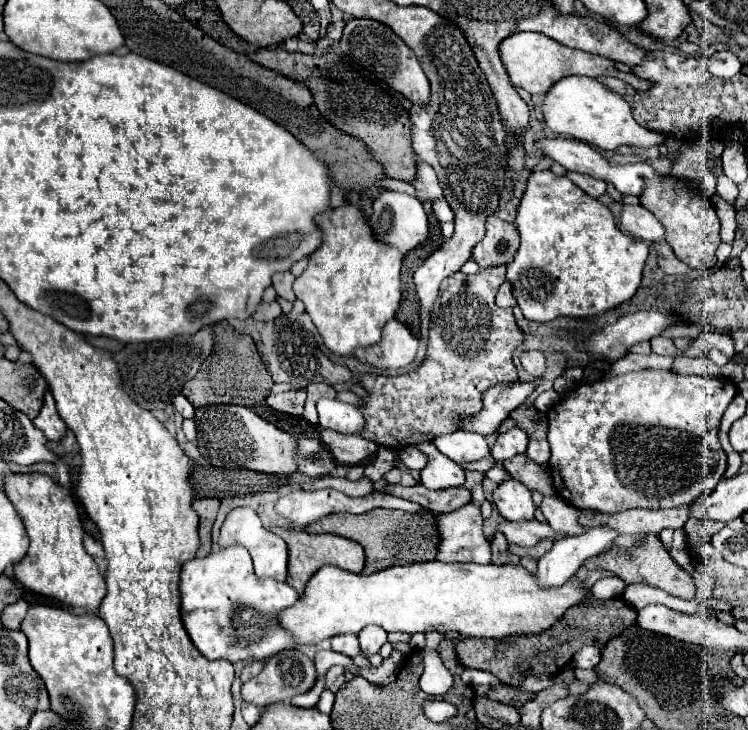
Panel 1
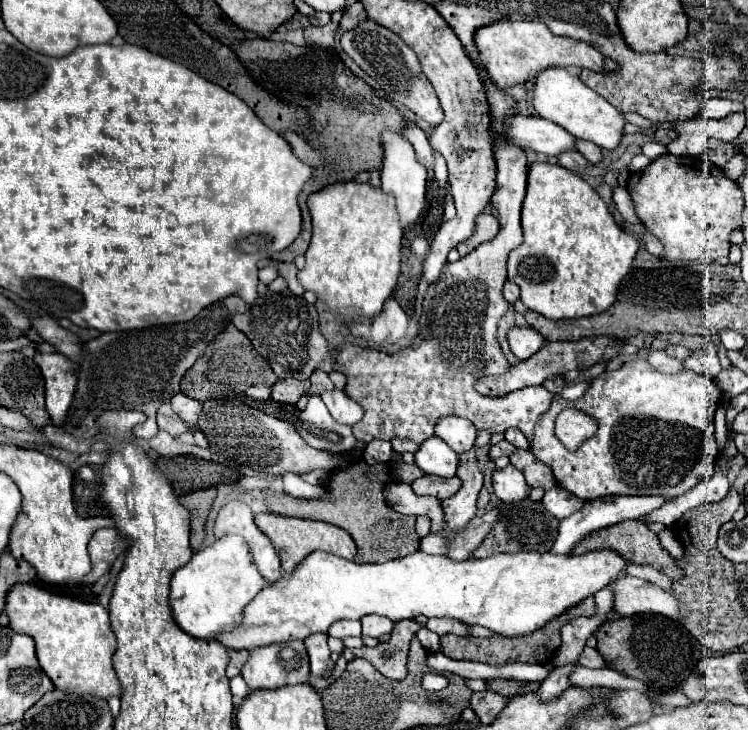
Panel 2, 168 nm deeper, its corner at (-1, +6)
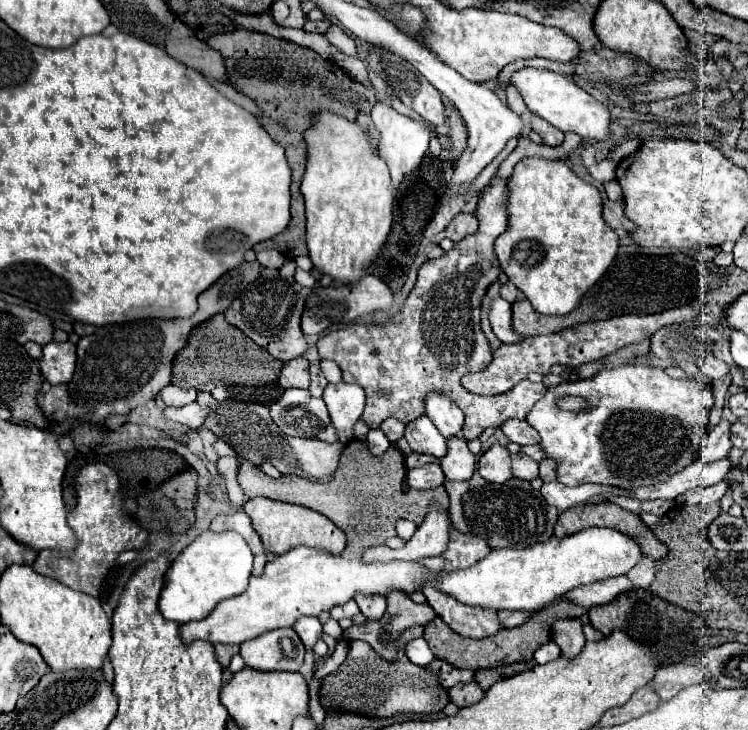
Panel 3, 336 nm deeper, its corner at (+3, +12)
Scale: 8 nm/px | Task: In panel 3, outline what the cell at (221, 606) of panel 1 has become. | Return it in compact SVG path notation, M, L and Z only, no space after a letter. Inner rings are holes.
M203 532L199 534L171 564L165 574L159 610L167 620L187 624L193 620L203 620L211 610L227 598L239 596L249 586L249 576L253 568L253 552L249 550L243 536L237 532Z

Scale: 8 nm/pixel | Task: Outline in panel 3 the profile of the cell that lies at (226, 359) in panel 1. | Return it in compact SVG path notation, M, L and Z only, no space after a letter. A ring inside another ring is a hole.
M223 314L213 316L211 320L199 324L191 336L187 348L183 348L173 362L173 378L171 382L179 388L195 388L197 392L211 392L215 386L265 386L275 384L279 378L283 362L271 358L271 354L259 348L253 340L249 340L239 328L231 326Z

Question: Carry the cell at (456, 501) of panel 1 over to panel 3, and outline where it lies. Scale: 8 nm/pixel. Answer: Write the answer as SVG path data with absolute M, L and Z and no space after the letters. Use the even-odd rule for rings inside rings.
M431 462L431 464L413 468L407 472L407 484L413 488L427 490L427 488L437 488L443 482L445 482L445 474L443 474L439 462Z

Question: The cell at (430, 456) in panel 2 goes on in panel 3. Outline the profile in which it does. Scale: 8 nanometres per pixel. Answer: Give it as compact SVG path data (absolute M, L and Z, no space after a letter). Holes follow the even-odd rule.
M427 416L413 420L405 428L405 440L417 454L431 454L441 460L447 454L447 440L439 434Z

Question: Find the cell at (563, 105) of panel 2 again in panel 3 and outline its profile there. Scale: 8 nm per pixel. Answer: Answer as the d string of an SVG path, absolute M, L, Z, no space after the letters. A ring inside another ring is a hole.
M521 68L513 74L511 80L521 92L527 108L533 114L545 118L549 124L553 124L561 132L575 132L585 140L603 140L603 142L611 140L611 134L613 134L609 128L611 114L607 106L597 102L591 94L587 94L579 86L575 86L565 74L545 70L545 68Z

